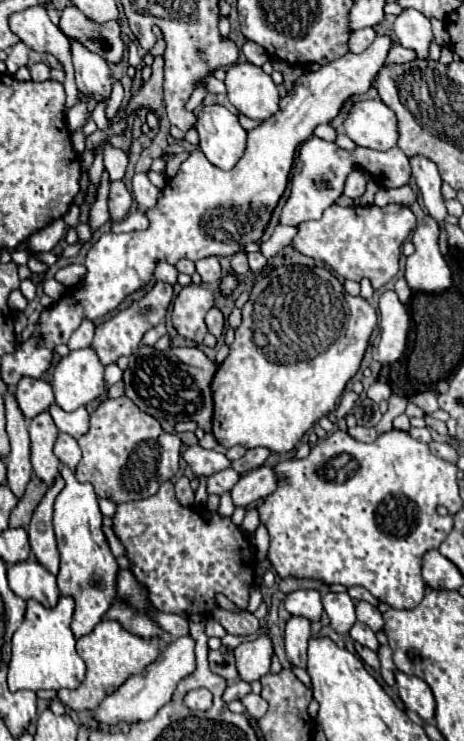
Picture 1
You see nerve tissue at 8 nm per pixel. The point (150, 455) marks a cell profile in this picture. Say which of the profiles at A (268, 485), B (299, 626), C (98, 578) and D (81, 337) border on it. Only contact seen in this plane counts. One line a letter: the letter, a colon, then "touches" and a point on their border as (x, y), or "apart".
A: apart
B: apart
C: touches (87, 482)
D: apart

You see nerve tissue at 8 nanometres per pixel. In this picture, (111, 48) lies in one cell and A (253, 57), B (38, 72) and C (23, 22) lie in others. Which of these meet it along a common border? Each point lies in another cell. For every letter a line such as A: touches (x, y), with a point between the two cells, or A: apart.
A: apart
B: apart
C: touches (63, 34)

